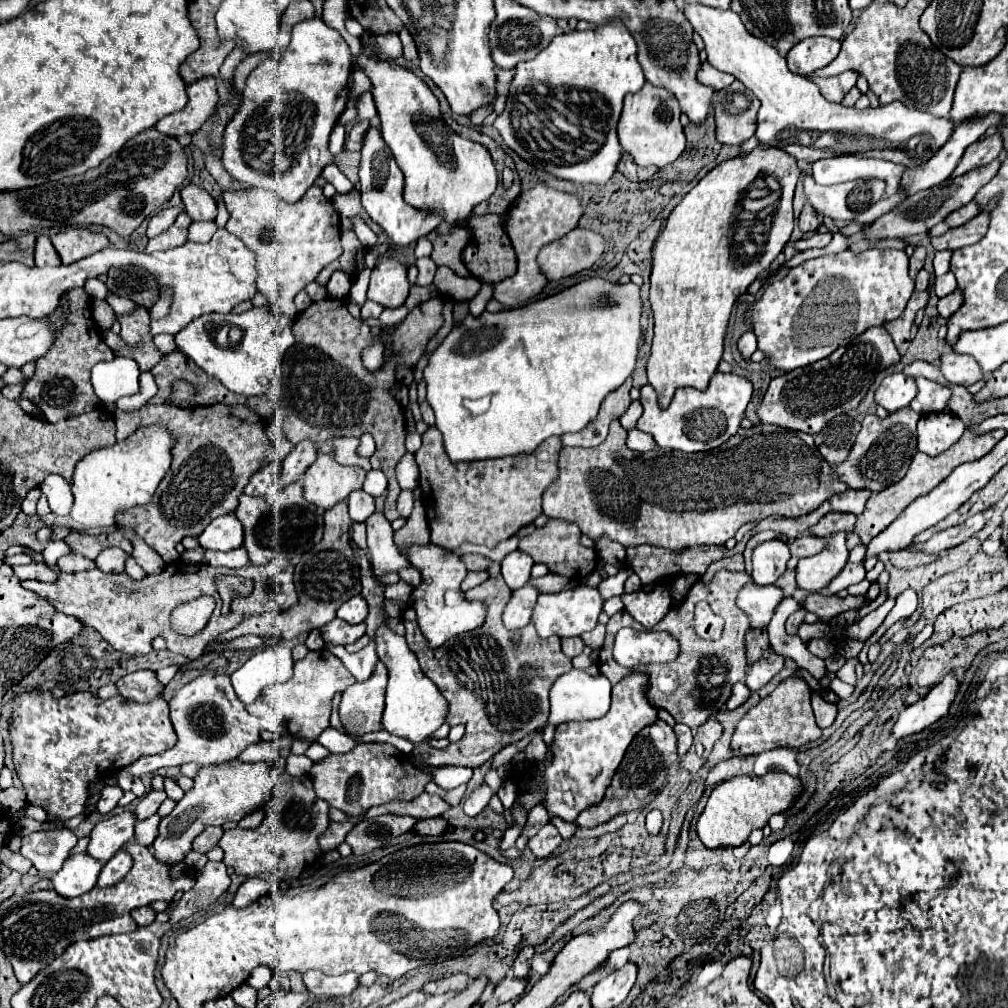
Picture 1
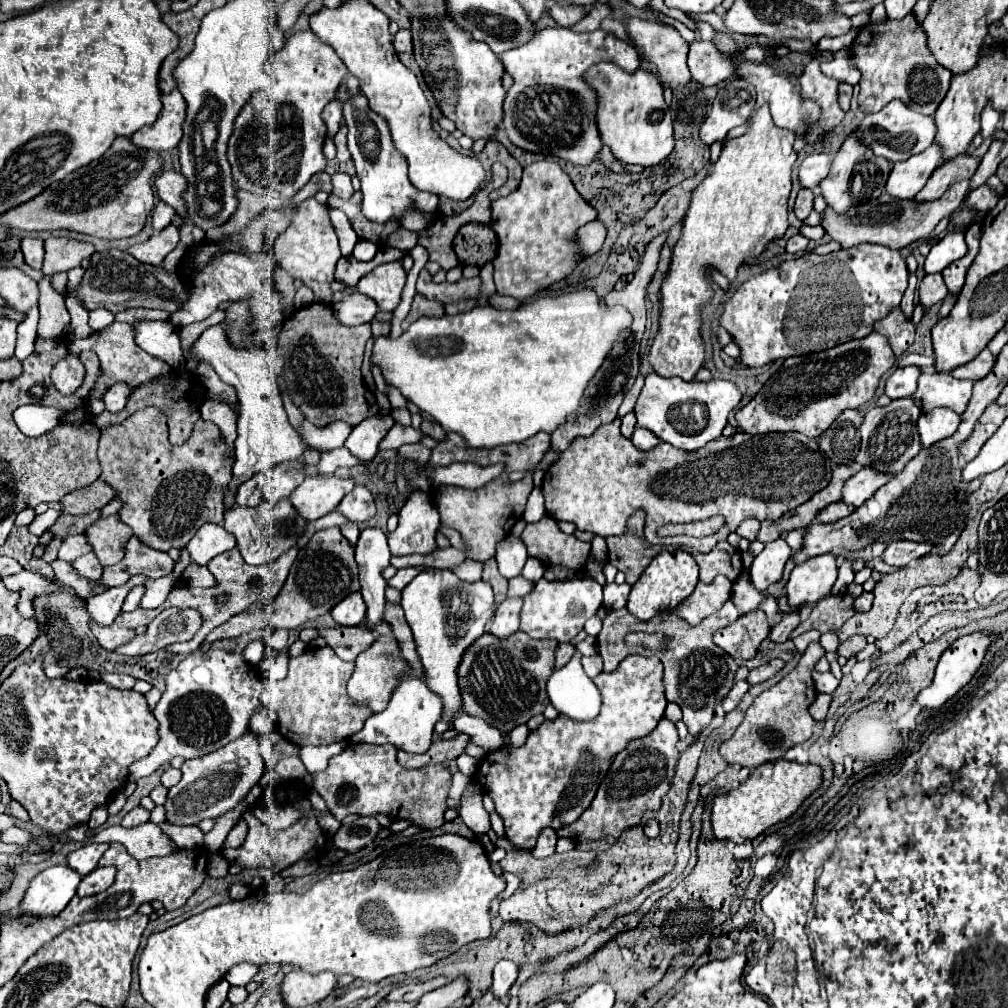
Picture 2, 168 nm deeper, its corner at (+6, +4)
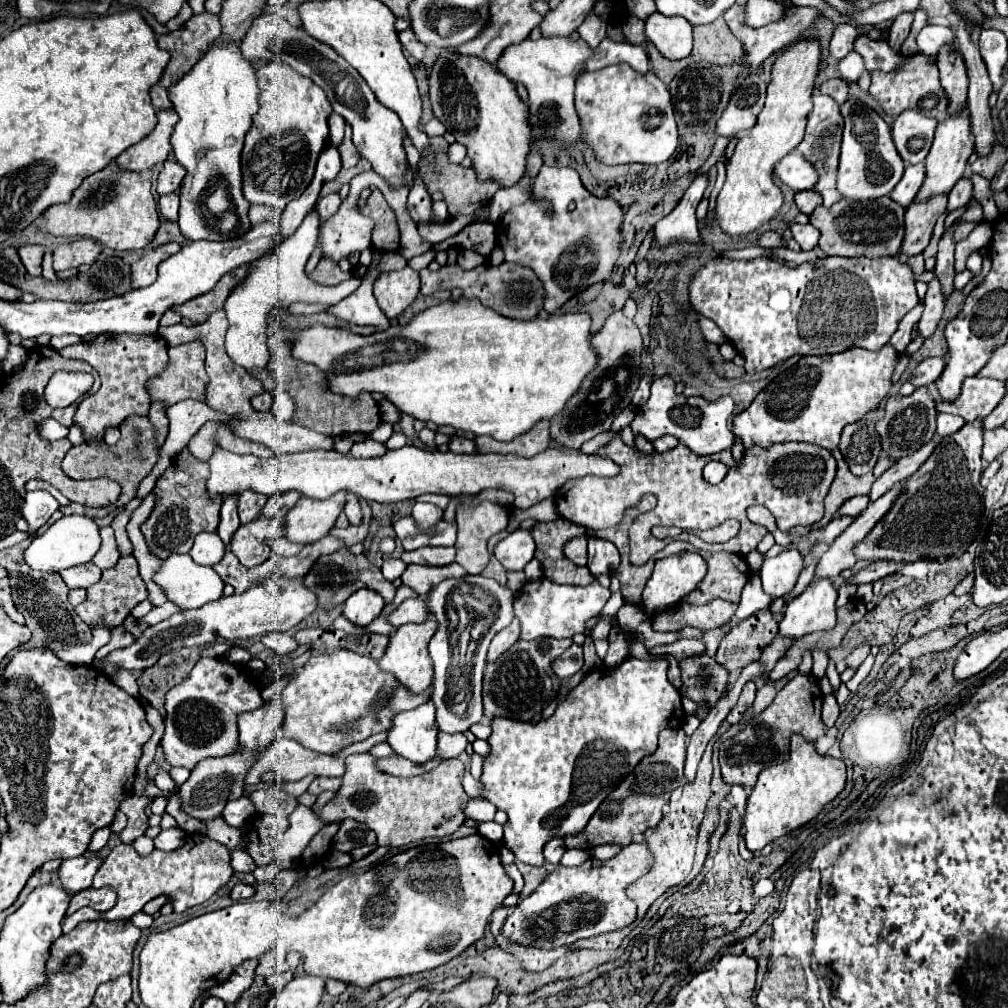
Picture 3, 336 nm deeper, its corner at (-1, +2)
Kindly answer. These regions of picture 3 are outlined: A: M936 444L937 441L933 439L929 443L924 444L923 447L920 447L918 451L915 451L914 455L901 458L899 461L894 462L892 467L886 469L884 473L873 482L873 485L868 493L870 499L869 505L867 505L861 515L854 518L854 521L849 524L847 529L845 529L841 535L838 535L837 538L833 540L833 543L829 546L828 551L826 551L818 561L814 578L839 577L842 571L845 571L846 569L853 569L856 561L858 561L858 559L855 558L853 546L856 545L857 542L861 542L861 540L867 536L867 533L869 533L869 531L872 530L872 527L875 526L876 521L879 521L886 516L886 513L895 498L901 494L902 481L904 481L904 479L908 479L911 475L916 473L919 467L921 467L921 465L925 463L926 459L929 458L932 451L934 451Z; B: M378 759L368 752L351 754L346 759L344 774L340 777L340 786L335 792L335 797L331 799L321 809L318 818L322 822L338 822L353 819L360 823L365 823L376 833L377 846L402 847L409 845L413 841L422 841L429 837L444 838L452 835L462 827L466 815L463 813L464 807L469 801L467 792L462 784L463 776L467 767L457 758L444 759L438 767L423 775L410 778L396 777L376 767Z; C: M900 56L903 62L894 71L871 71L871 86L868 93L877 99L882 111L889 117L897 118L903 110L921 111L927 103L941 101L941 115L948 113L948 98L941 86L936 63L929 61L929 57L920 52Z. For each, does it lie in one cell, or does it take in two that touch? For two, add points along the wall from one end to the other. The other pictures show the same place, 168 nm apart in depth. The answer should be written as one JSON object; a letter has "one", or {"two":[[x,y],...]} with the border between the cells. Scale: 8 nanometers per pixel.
{"A":{"two":[[901,482],[895,483],[886,492],[870,502]]},"B":"one","C":"one"}

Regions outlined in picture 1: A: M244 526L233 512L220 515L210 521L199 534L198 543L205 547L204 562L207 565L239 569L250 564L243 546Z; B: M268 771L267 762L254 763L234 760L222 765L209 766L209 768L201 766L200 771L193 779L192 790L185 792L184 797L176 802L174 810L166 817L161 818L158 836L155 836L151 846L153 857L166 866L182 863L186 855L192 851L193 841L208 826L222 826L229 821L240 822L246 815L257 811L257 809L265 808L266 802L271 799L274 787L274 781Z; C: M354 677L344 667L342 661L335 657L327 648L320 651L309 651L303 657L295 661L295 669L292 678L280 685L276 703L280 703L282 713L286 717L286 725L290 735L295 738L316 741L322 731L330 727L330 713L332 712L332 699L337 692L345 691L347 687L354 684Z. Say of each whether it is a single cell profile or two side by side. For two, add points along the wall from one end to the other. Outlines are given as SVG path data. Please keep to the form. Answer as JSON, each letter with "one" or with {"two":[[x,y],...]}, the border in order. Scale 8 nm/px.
{"A":{"two":[[242,546],[230,550],[205,550]]},"B":"one","C":"one"}

